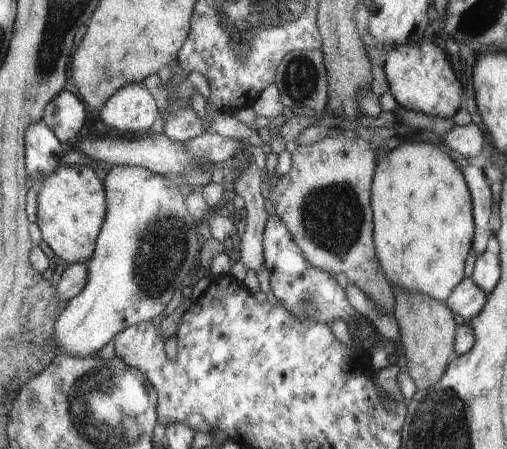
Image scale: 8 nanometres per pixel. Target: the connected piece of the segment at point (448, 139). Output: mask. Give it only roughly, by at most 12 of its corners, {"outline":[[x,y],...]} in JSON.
{"outline":[[454,124],[440,136],[460,161],[474,160],[484,135],[474,124]]}

